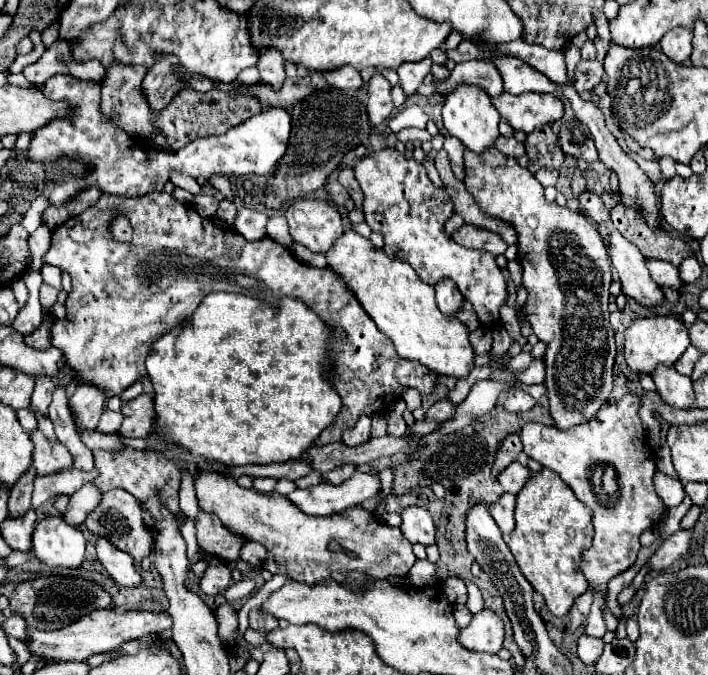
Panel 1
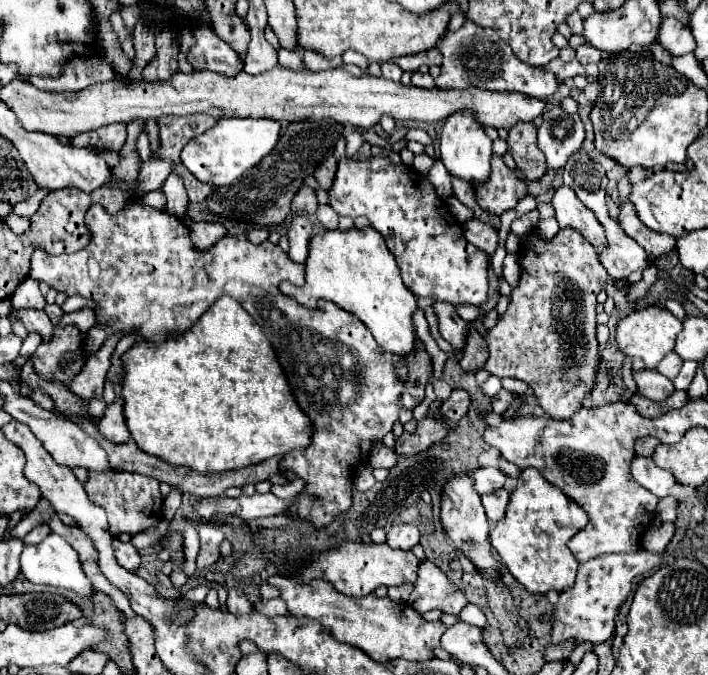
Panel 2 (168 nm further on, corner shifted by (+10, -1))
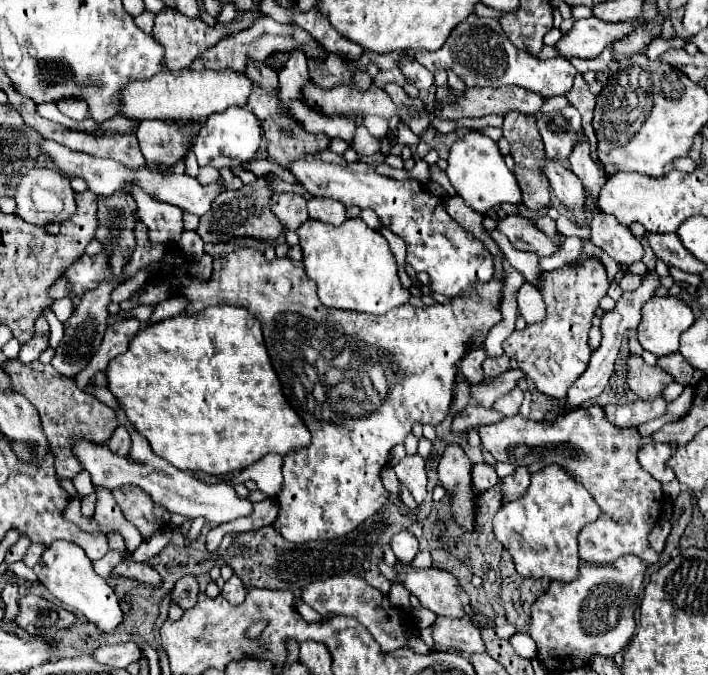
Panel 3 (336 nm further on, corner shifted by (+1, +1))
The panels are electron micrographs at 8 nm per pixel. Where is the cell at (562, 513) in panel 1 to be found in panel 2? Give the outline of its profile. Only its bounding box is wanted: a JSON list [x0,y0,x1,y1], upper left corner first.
[490,469,588,595]

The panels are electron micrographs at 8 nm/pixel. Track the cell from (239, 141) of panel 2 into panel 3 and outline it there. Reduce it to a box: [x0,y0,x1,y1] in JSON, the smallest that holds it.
[193,107,261,169]

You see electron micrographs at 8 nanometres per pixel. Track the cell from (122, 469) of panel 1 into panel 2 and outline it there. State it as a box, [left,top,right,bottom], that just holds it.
[84,471,162,537]

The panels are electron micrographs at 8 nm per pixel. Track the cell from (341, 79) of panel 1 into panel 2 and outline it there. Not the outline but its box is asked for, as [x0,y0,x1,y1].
[278,49,306,71]

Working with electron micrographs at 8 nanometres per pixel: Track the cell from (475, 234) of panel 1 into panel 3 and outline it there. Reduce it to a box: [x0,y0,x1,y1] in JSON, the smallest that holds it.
[497,215,559,257]

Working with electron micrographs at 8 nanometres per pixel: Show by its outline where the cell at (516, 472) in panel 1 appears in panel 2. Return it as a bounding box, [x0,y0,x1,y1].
[474,467,506,495]

